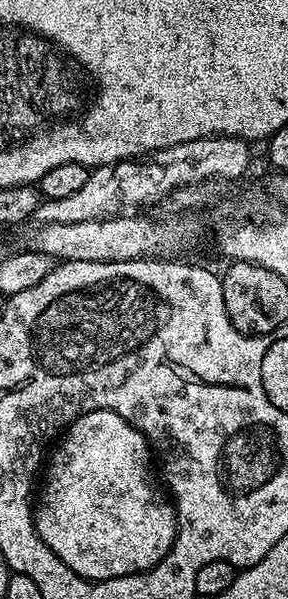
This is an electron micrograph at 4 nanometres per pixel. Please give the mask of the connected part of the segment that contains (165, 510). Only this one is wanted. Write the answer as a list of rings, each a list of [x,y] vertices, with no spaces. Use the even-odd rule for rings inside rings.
[[[85,410],[79,418],[72,419],[67,429],[63,431],[62,437],[55,443],[55,446],[51,451],[50,457],[47,459],[46,469],[42,474],[44,491],[41,494],[39,491],[38,501],[34,506],[36,531],[38,532],[38,536],[46,544],[46,548],[50,548],[50,552],[54,556],[58,556],[58,560],[62,560],[62,564],[69,566],[78,576],[94,582],[109,582],[112,578],[138,574],[159,564],[172,550],[172,545],[176,539],[176,508],[166,497],[165,491],[161,489],[158,482],[158,487],[156,487],[156,482],[152,479],[154,454],[148,445],[148,441],[144,439],[144,434],[141,430],[135,430],[130,423],[122,420],[122,416],[118,416],[118,412],[114,412],[113,410]]]

